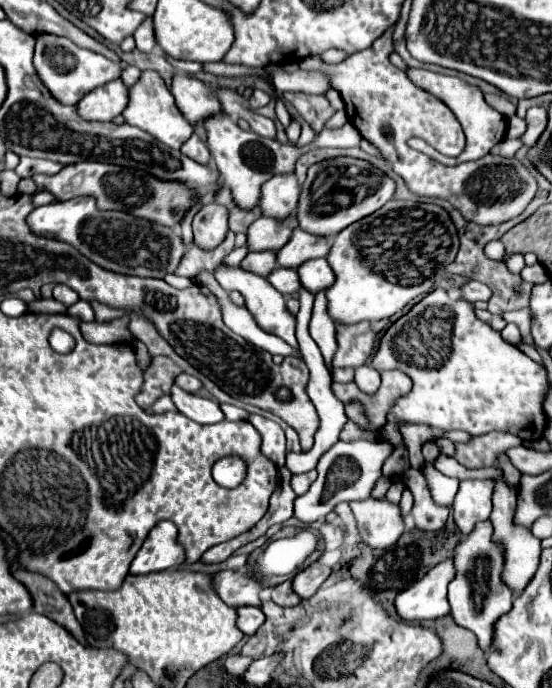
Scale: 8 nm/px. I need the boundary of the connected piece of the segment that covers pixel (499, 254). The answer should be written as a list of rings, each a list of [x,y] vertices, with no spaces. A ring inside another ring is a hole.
[[[490,241],[490,243],[486,245],[484,253],[486,253],[490,259],[498,261],[498,259],[502,259],[502,257],[504,257],[504,245],[502,245],[500,241]]]

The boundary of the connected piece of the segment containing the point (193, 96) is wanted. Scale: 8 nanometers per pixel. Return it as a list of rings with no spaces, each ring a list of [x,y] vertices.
[[[176,75],[172,79],[170,91],[176,97],[176,105],[180,113],[186,117],[186,121],[190,121],[192,127],[222,113],[222,107],[218,105],[218,97],[210,91],[210,87],[204,81],[196,77]]]

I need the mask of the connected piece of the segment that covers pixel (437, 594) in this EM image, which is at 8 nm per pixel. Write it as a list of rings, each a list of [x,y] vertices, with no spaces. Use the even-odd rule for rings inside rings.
[[[452,559],[436,565],[410,589],[398,593],[394,599],[396,613],[402,621],[426,621],[444,617],[450,611],[446,601],[446,587],[454,579]]]

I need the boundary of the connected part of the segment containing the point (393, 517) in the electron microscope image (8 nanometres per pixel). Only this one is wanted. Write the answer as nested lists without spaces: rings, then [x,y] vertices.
[[[364,499],[350,503],[358,521],[358,533],[362,543],[372,549],[388,549],[404,533],[400,507],[386,499]]]

